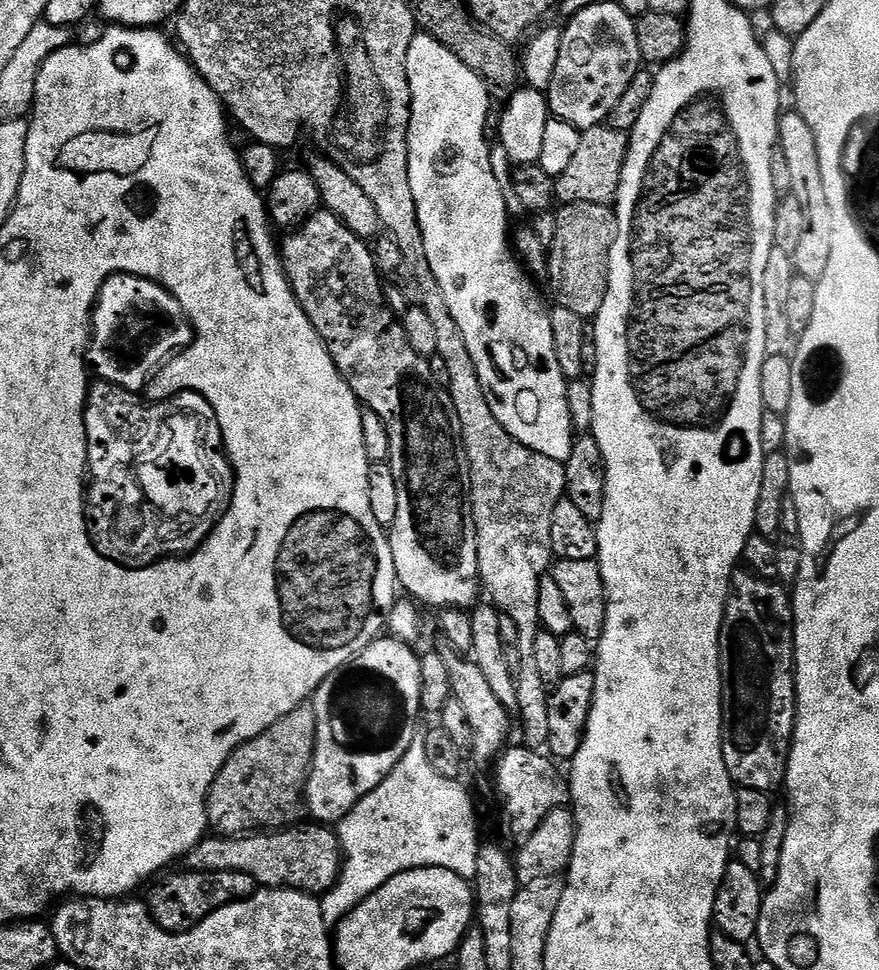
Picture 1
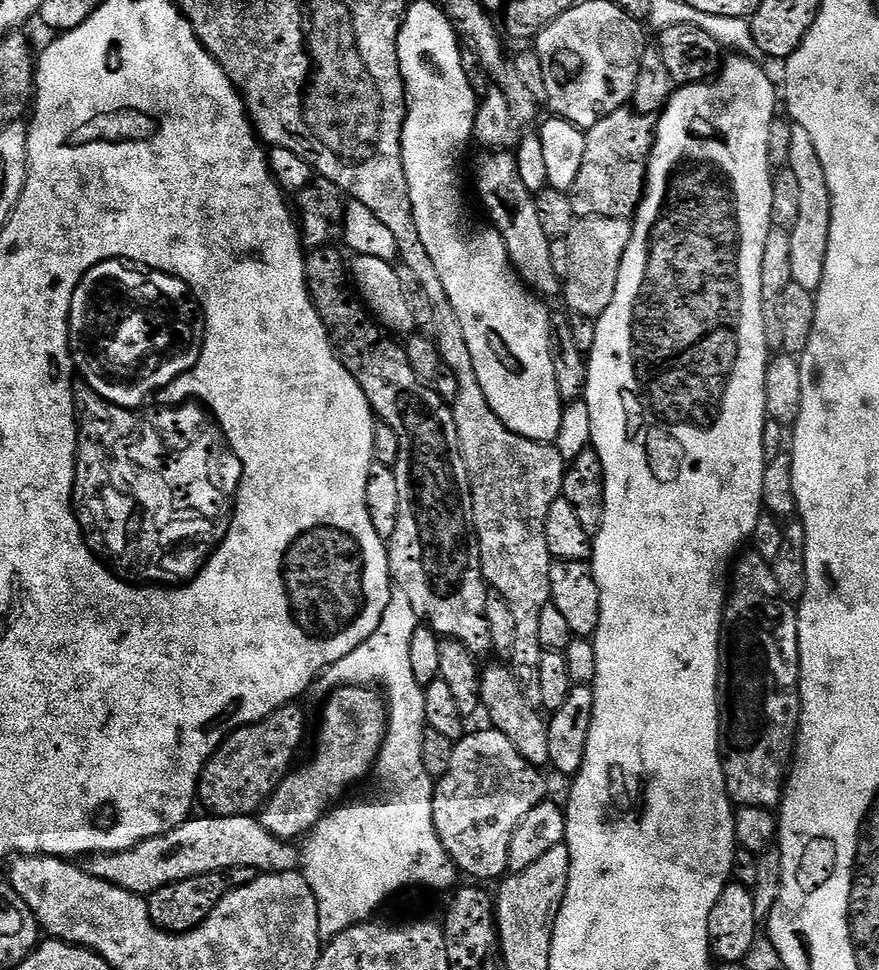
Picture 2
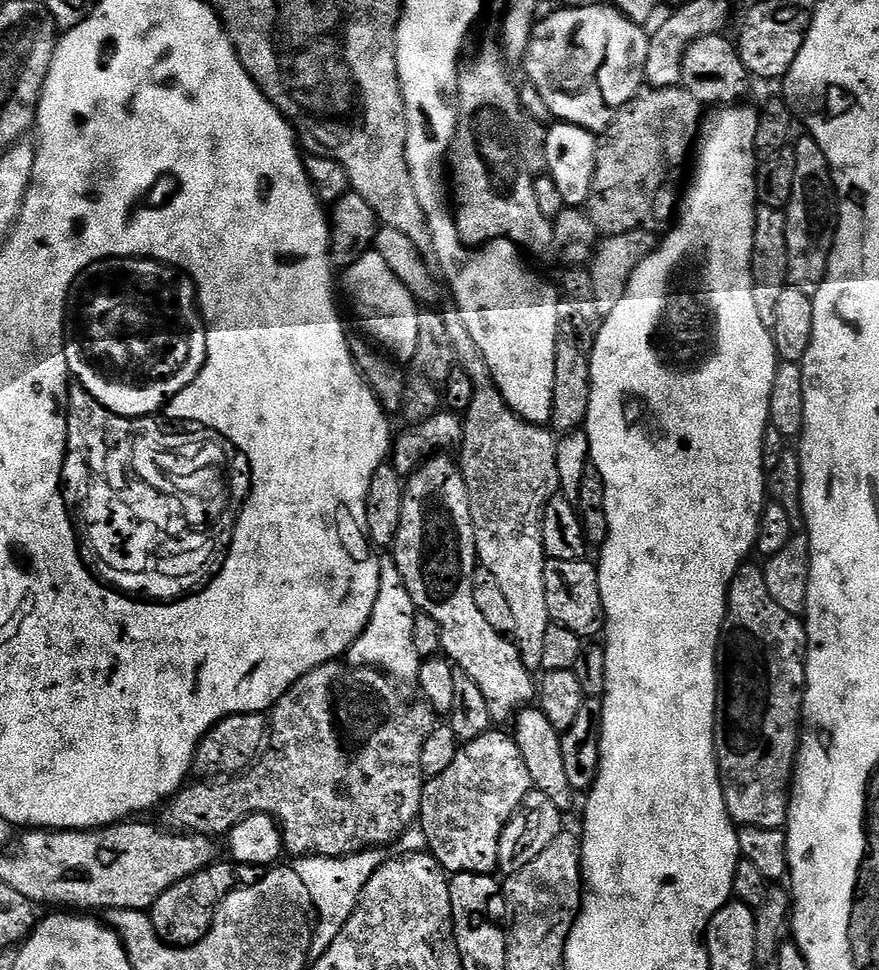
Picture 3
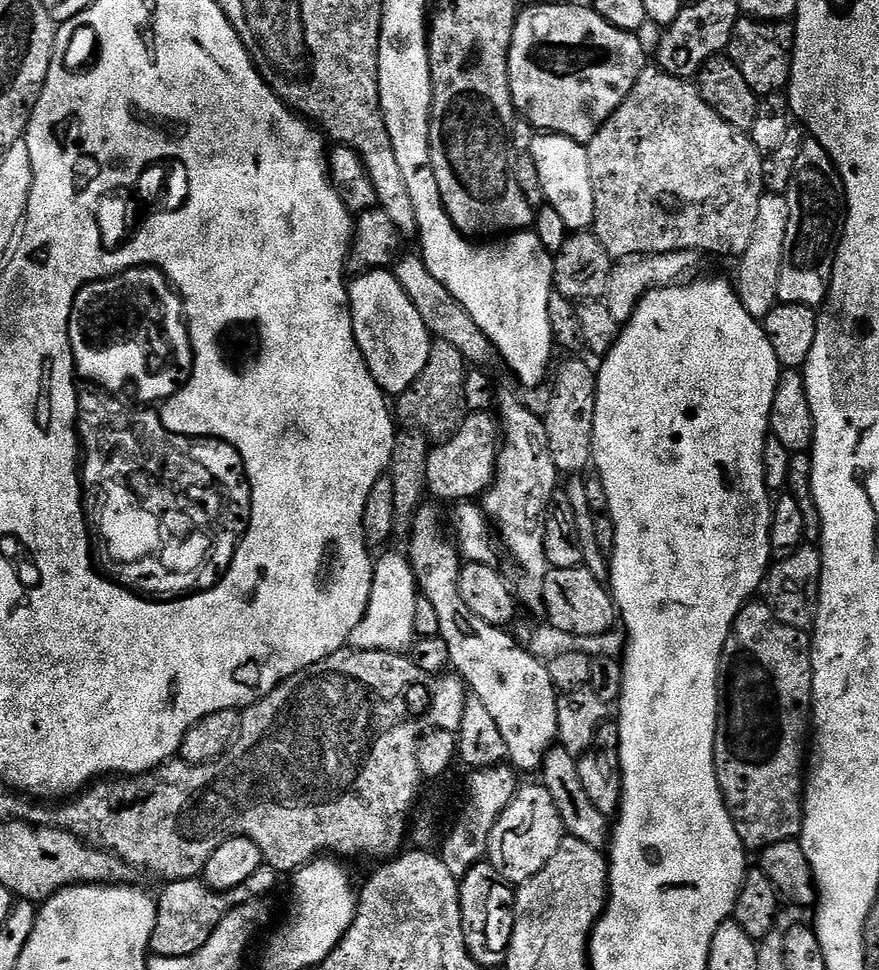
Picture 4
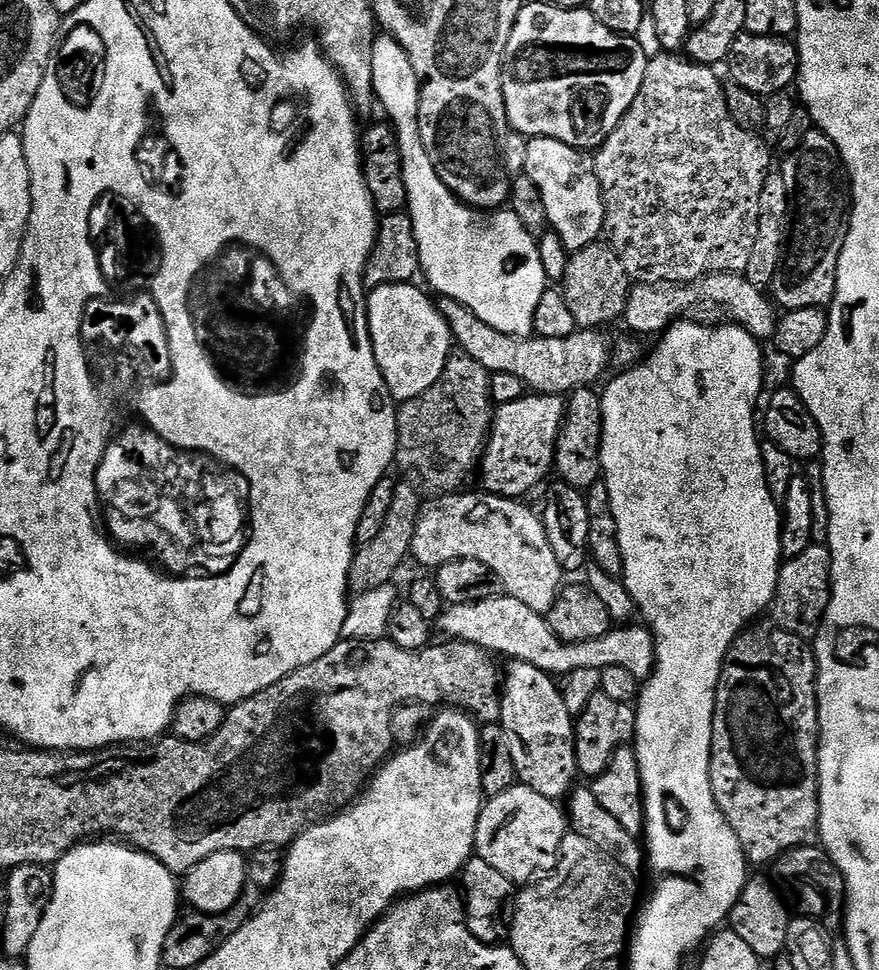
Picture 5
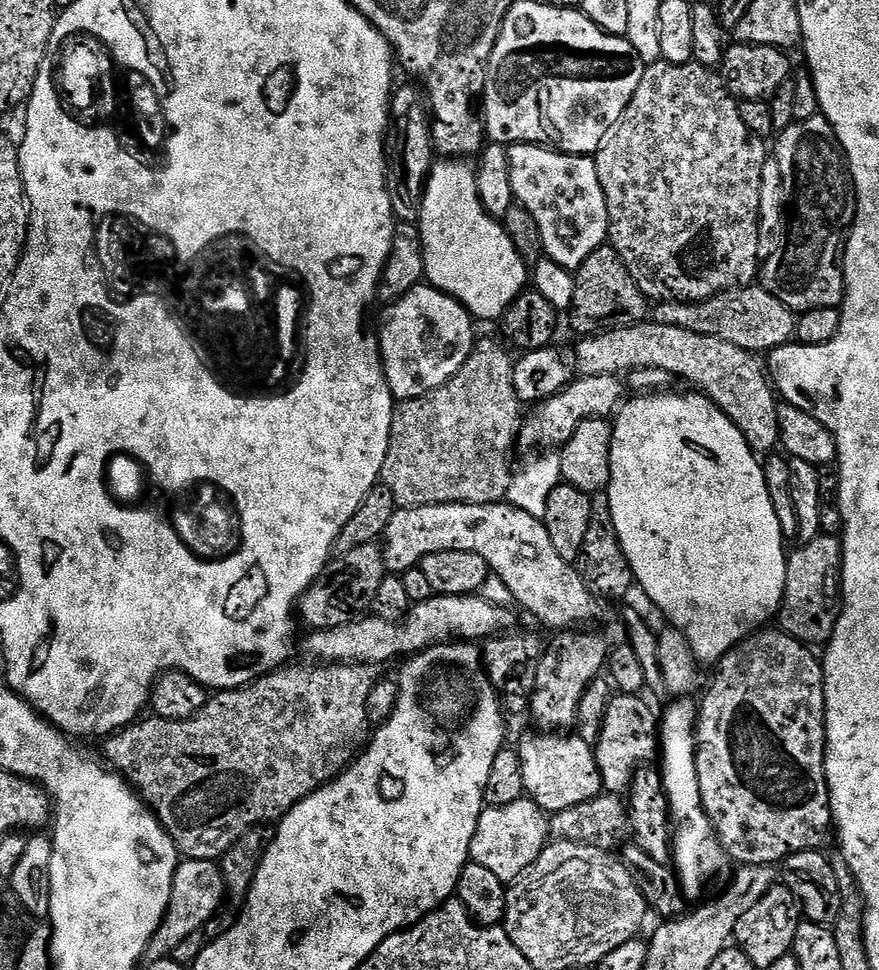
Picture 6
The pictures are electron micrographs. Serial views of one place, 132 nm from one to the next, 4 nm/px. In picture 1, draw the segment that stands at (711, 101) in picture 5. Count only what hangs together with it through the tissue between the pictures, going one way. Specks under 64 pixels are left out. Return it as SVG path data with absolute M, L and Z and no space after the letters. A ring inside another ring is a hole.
M607 123L583 129L574 159L560 176L555 177L556 200L560 204L594 202L611 205L618 194L624 159L628 157L628 138L629 133L614 130Z

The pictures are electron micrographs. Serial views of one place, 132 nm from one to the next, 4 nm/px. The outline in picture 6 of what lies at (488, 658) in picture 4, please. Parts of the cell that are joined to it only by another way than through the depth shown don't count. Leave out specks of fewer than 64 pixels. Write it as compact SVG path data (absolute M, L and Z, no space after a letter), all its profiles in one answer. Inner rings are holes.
M532 730L518 743L522 762L522 782L525 793L542 811L549 814L570 810L582 802L601 795L600 775L593 745L575 734L553 734L548 730Z

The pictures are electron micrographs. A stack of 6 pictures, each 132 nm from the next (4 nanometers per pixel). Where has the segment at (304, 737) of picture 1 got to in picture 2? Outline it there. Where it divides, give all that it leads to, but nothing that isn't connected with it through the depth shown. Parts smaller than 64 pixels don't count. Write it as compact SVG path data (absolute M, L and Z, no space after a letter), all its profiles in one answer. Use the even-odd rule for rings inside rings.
M299 703L284 704L281 708L275 708L264 720L256 724L248 724L244 728L237 728L223 740L216 753L206 762L206 766L200 775L198 785L198 800L205 804L207 811L213 816L251 816L259 813L264 803L271 798L274 790L284 777L289 775L293 767L292 759L304 740L304 712Z

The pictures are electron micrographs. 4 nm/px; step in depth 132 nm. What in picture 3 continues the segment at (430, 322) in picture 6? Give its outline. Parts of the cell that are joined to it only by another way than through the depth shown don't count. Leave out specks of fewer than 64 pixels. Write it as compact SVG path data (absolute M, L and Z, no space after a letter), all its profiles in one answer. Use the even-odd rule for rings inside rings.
M374 250L368 252L362 258L358 258L358 262L343 269L342 276L348 304L352 307L353 314L360 319L361 326L369 332L367 335L389 357L400 362L415 361L418 350L418 314L421 309L410 294L410 290L406 290L406 286L402 286L398 278L394 278L394 270L386 266L382 254Z

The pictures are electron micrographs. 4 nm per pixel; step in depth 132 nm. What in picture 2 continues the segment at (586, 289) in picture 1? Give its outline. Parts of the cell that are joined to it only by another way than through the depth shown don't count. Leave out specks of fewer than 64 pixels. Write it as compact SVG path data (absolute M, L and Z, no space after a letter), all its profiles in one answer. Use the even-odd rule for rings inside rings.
M585 216L577 219L572 232L566 238L570 246L570 274L562 277L562 300L568 303L569 313L598 318L604 313L606 306L614 302L614 290L618 286L618 270L626 254L626 246L630 246L631 237L631 219L602 218L601 216Z

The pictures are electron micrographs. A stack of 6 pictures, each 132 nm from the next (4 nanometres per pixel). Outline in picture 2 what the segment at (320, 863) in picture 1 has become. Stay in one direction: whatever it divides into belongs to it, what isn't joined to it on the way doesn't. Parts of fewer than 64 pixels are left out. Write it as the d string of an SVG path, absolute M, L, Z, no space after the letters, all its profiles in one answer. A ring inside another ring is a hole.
M203 815L189 818L174 830L144 840L130 850L93 855L92 875L147 898L162 886L211 872L230 874L236 868L250 868L260 874L297 871L297 845L270 834L255 815Z

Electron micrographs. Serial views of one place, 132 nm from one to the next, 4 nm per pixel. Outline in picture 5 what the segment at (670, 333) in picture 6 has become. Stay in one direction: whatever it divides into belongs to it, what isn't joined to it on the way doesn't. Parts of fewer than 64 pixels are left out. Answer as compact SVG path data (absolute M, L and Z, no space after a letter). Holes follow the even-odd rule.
M440 296L435 306L442 318L446 318L455 347L463 355L474 358L489 374L497 372L518 378L529 393L567 397L575 388L593 387L595 380L609 371L610 344L600 337L599 331L577 330L570 338L542 338L535 334L517 338L494 330L494 326L486 326L465 304L449 297Z

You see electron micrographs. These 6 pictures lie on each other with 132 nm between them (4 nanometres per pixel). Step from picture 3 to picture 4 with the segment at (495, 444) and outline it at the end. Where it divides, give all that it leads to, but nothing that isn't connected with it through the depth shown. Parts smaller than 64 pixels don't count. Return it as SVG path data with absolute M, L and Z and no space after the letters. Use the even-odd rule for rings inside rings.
M501 387L496 393L496 408L498 409L498 423L502 433L502 447L500 456L496 459L496 478L492 481L488 491L482 497L482 507L494 521L499 535L508 543L516 564L525 572L520 585L515 585L514 591L519 603L524 604L538 618L544 616L544 579L549 570L549 562L544 553L544 511L548 509L550 498L558 490L558 473L554 466L554 458L550 454L550 438L546 438L546 426L539 415L536 416L511 392Z

